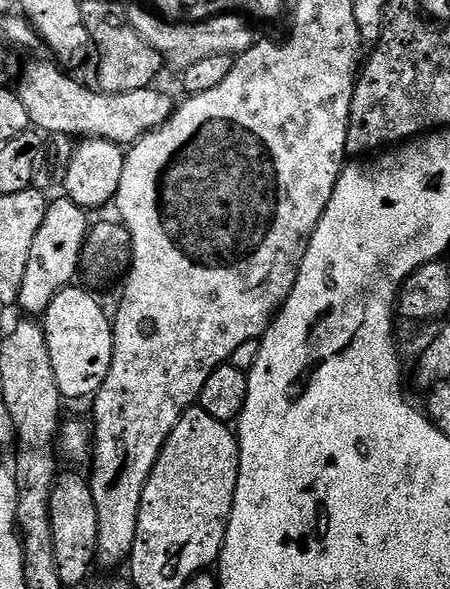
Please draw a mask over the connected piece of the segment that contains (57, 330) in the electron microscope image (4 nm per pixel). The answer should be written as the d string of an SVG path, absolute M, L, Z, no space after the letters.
M71 284L65 286L46 309L44 329L48 356L52 356L52 372L56 372L56 388L60 388L63 399L93 399L104 380L108 380L108 368L112 368L114 327L111 315L102 311L101 304L88 291Z

